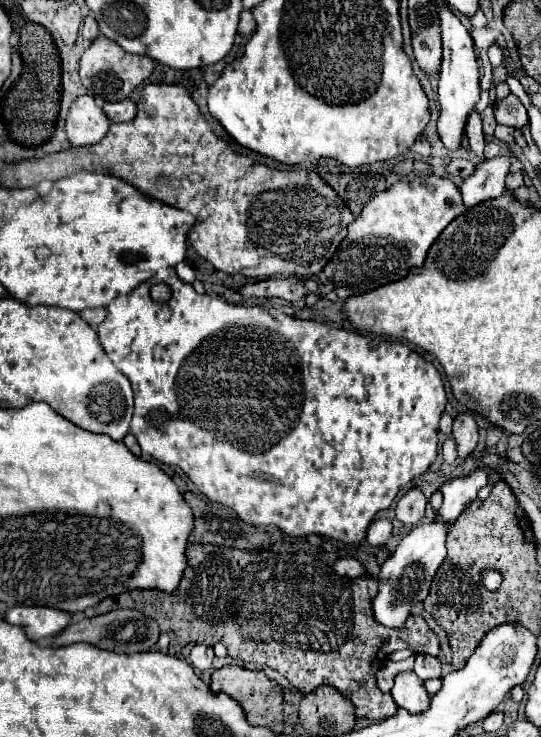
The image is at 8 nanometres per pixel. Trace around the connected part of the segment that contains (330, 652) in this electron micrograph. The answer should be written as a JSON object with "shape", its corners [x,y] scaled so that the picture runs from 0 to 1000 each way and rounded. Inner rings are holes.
{"shape":[[[348,738],[344,744],[344,760],[348,760],[348,771],[340,773],[340,782],[333,787],[333,795],[325,798],[325,803],[296,803],[296,801],[237,801],[237,803],[226,803],[222,809],[207,809],[207,811],[196,811],[189,814],[185,820],[163,825],[155,833],[163,839],[170,836],[185,836],[192,830],[203,830],[203,828],[214,828],[214,825],[251,825],[259,830],[266,830],[270,836],[281,836],[292,847],[296,847],[296,855],[299,858],[311,858],[311,860],[322,860],[333,871],[333,877],[355,871],[355,874],[377,874],[377,877],[396,877],[399,871],[410,871],[421,882],[421,890],[425,893],[444,893],[451,898],[470,898],[470,901],[484,901],[484,904],[499,904],[503,909],[518,912],[525,920],[536,923],[536,928],[543,928],[555,939],[573,939],[580,936],[584,931],[591,928],[614,928],[621,936],[628,936],[640,947],[647,947],[647,953],[658,958],[658,974],[684,974],[684,977],[713,977],[721,972],[732,969],[732,955],[725,950],[725,944],[713,944],[699,936],[695,931],[695,912],[706,906],[706,901],[713,898],[713,893],[728,885],[728,882],[743,882],[743,879],[754,879],[762,882],[765,887],[795,887],[795,890],[806,890],[813,887],[813,868],[810,863],[799,858],[799,852],[784,844],[780,836],[769,836],[769,833],[758,833],[754,841],[747,844],[747,852],[739,855],[728,855],[728,852],[717,852],[717,849],[706,849],[702,844],[695,844],[691,839],[691,830],[688,830],[688,814],[695,811],[695,803],[699,803],[699,787],[695,784],[684,784],[680,782],[680,814],[654,814],[654,801],[651,801],[651,787],[640,787],[640,784],[628,784],[610,768],[595,765],[591,760],[577,757],[577,754],[551,754],[551,752],[506,752],[506,749],[455,749],[455,746],[436,746],[436,744],[407,744],[407,741],[392,741],[392,738]],[[625,792],[628,792],[628,801],[636,801],[636,806],[628,806],[628,811],[591,811],[591,809],[617,809],[617,798],[625,801]]]}

